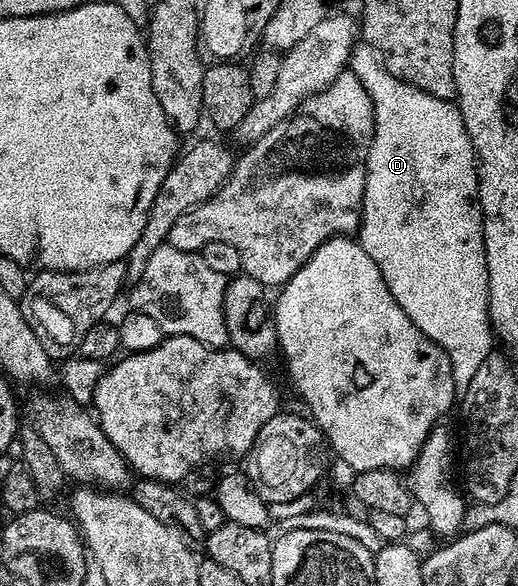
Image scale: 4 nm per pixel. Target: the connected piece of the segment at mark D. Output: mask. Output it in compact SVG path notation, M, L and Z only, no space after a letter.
M357 42L352 46L352 58L350 61L350 70L362 82L362 86L366 86L366 90L372 99L372 109L374 110L374 130L372 131L372 144L368 148L368 161L366 162L366 182L364 183L364 203L360 205L360 226L358 229L358 242L366 250L366 254L370 254L370 258L374 258L374 266L378 266L378 270L382 270L382 278L386 282L386 286L390 290L390 294L394 294L394 302L398 302L398 306L402 306L402 310L406 310L406 314L410 318L410 322L414 322L418 326L418 330L422 330L422 334L426 334L426 338L430 338L440 349L445 352L450 358L450 370L454 374L454 382L457 389L463 390L466 386L470 386L470 378L474 378L474 374L478 371L478 366L482 366L488 361L488 357L493 355L494 348L494 333L492 323L488 320L488 271L486 270L486 246L484 245L484 213L480 211L480 174L478 171L478 161L476 159L476 151L470 142L470 134L466 134L466 126L462 122L462 114L459 107L453 101L443 100L442 98L434 98L434 94L426 94L422 90L418 90L414 86L410 86L406 82L402 82L398 78L394 78L394 74L390 74L381 64L380 57L369 44Z

